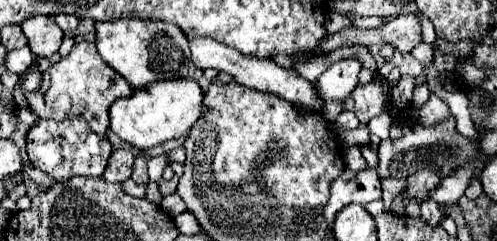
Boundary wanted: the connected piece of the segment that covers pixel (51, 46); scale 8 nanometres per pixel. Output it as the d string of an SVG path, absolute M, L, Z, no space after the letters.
M44 16L28 18L28 22L22 24L22 30L28 36L28 48L36 56L56 54L64 38L64 32L60 30L60 26L52 22L52 18L44 18Z

